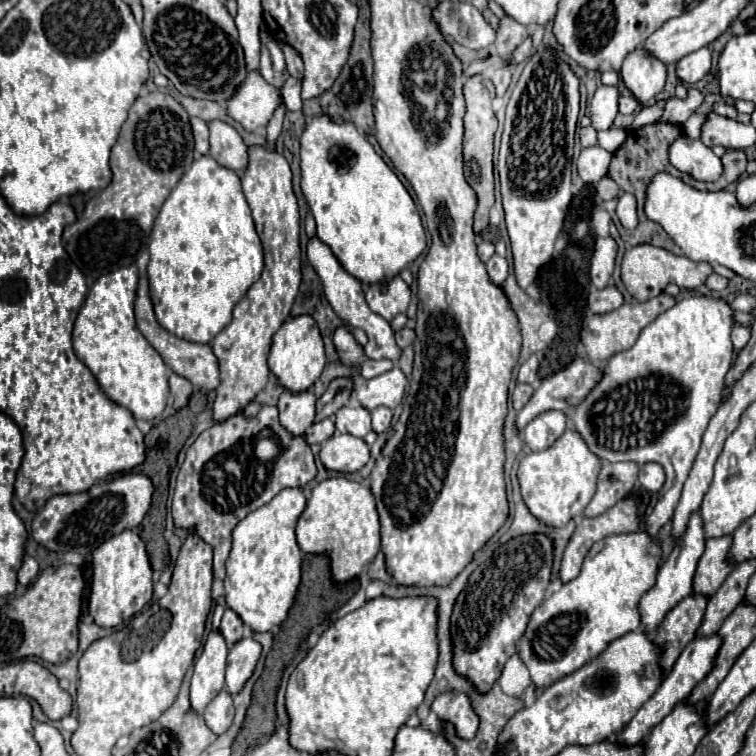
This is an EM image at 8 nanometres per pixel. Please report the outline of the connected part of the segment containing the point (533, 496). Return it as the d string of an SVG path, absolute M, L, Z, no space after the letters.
M567 428L553 446L541 452L531 452L519 462L517 478L521 484L521 494L531 510L543 524L565 526L571 518L581 514L597 490L597 474L601 472L601 458L597 458L577 430Z

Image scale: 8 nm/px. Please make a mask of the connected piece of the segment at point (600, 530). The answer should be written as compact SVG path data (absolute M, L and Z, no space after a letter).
M631 494L629 498L623 498L621 502L617 502L605 514L599 514L595 518L583 518L577 524L573 538L569 540L569 544L565 548L565 556L563 556L561 572L559 572L561 580L569 582L579 574L585 554L589 552L589 548L595 542L599 542L601 538L611 536L611 534L635 532L641 526L643 526L643 518L637 510L635 494Z

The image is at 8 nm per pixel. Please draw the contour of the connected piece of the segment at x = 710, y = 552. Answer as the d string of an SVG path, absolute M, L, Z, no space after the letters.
M725 534L721 538L709 538L703 556L699 558L693 592L713 596L729 572L735 568L733 562L727 558L733 544L733 536Z

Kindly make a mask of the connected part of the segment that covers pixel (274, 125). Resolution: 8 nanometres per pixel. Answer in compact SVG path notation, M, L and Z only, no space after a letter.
M281 100L275 114L273 114L273 118L271 118L271 122L269 122L269 126L267 126L267 146L269 148L275 148L275 140L277 140L279 132L281 132L283 118L285 118L285 102Z

